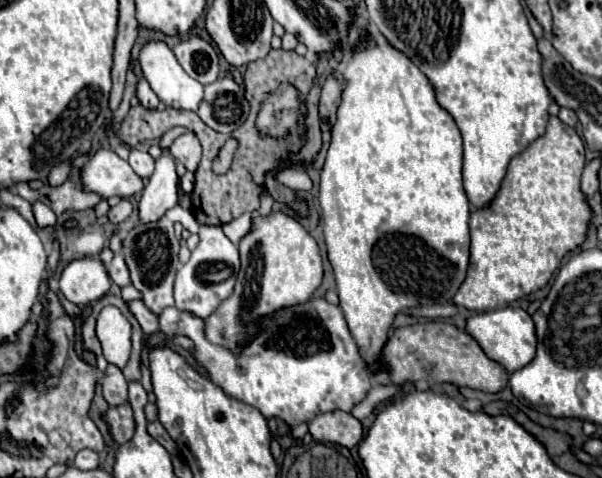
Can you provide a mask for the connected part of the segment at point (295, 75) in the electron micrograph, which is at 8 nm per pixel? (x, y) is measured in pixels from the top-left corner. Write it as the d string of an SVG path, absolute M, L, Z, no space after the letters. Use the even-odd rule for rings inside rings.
M271 49L267 57L249 63L243 79L245 89L261 89L261 99L267 91L275 91L281 81L291 81L297 85L301 99L305 101L315 75L315 63L307 57L301 57L295 51Z

